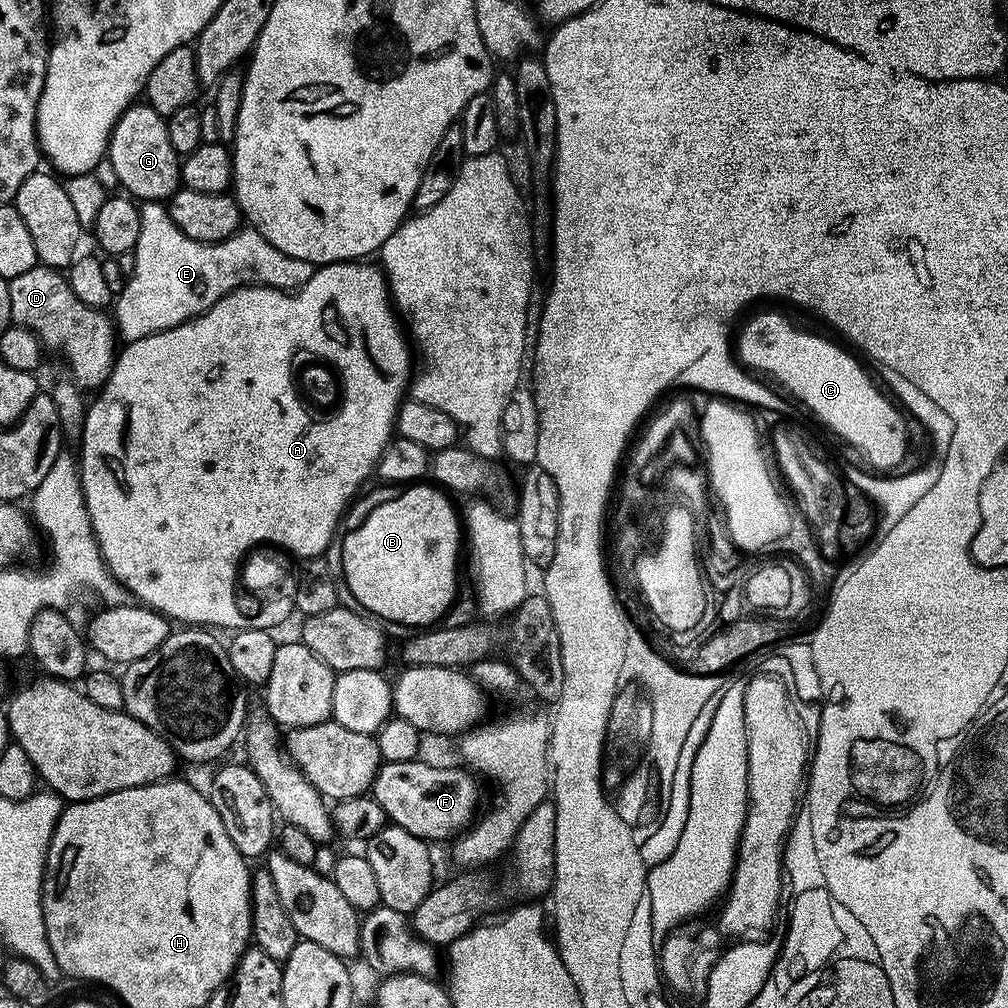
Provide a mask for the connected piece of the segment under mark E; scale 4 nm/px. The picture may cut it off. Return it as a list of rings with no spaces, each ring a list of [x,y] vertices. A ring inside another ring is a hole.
[[[144,202],[139,205],[139,209],[140,229],[134,249],[136,261],[132,264],[132,272],[130,268],[124,287],[114,300],[114,327],[121,341],[136,342],[132,340],[144,340],[147,336],[152,338],[161,332],[170,332],[179,324],[185,324],[192,317],[199,316],[225,293],[232,292],[235,288],[263,286],[294,290],[314,271],[310,262],[302,258],[290,258],[290,254],[282,254],[282,250],[270,246],[270,242],[266,242],[266,238],[262,238],[262,234],[255,230],[238,230],[233,236],[207,244],[182,234],[182,230],[178,230],[176,223],[168,216],[168,209],[163,203]]]

